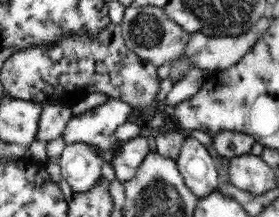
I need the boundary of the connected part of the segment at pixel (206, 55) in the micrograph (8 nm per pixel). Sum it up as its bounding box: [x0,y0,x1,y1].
[183,29,260,71]

